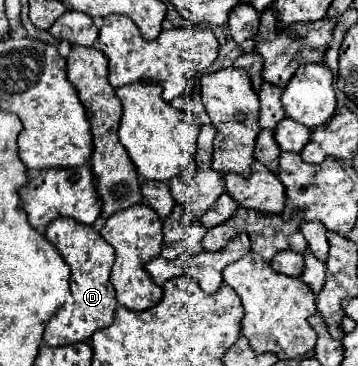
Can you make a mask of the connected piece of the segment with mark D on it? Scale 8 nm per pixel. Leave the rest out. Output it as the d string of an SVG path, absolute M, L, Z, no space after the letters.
M58 217L48 225L46 239L60 251L62 259L70 267L70 295L66 297L60 313L46 323L44 341L52 347L72 345L76 341L88 341L92 333L112 325L118 301L114 287L110 285L110 269L114 265L114 247L92 225L80 225L70 217Z

